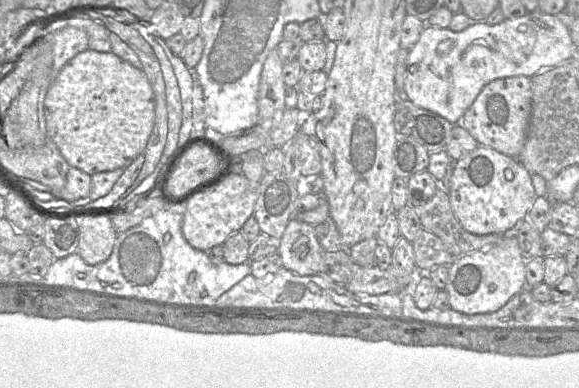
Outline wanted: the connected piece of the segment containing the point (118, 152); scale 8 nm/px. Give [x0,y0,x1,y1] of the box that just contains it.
[44,50,155,175]

